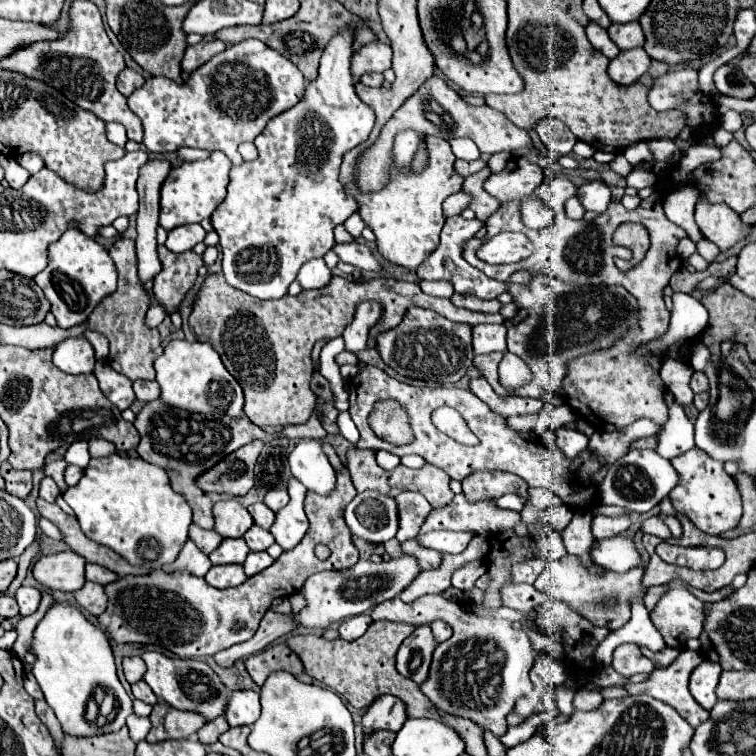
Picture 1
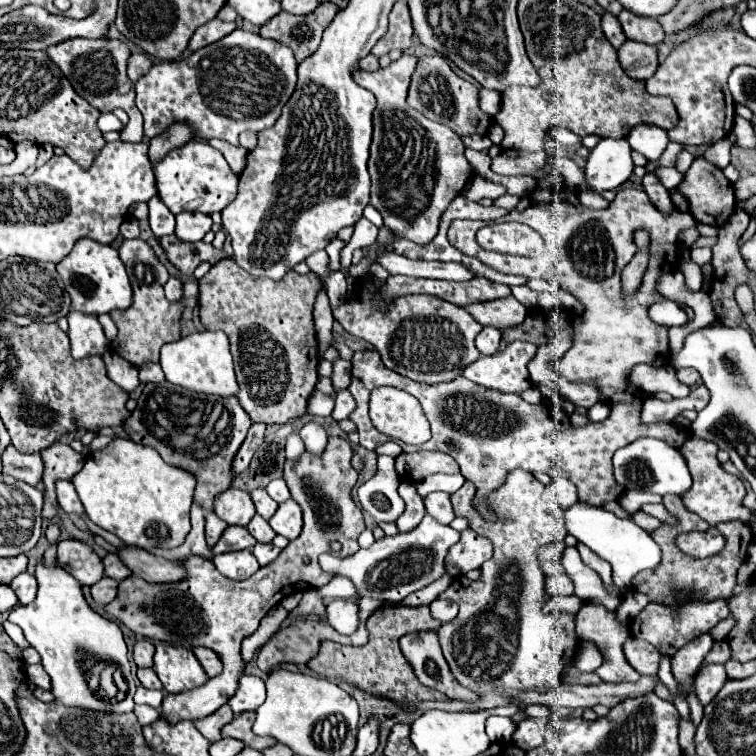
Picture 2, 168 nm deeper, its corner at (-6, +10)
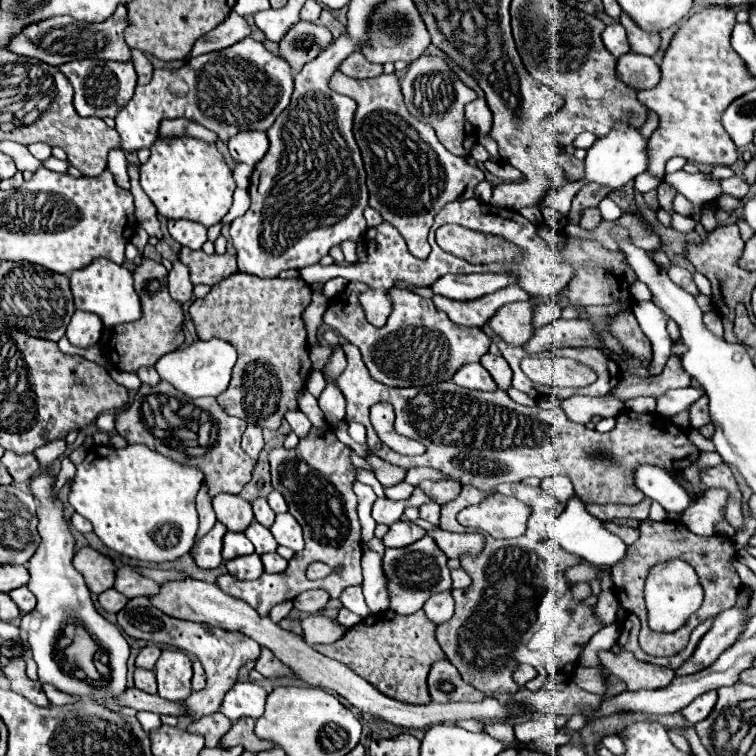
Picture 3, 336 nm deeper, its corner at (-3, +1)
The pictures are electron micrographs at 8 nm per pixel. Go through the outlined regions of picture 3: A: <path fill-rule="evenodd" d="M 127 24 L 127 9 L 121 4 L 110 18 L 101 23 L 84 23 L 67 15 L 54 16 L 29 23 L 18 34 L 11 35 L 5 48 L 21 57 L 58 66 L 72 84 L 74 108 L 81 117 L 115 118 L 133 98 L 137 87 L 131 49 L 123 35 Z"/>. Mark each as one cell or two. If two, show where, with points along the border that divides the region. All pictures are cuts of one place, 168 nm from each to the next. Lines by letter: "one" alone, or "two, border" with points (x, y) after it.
A: two, border (130, 62), (102, 58), (75, 58), (58, 66)

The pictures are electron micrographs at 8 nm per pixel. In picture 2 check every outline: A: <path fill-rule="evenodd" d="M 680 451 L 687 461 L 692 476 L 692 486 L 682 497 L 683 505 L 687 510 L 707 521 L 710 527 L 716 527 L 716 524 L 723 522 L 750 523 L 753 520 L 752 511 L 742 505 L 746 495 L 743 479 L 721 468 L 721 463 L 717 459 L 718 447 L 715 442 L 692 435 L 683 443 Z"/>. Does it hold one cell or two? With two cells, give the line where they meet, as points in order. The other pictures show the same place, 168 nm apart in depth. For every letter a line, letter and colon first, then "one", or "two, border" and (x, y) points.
A: one

